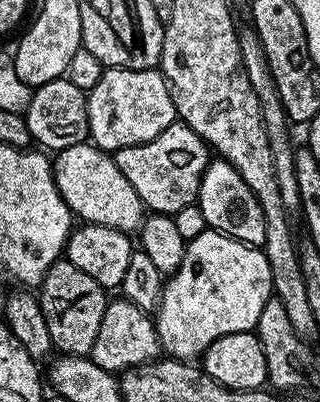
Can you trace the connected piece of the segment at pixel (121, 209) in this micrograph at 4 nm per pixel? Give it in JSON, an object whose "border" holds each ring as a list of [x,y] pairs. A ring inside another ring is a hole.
{"border":[[[90,142],[74,144],[54,157],[53,171],[61,198],[80,221],[109,226],[128,234],[138,233],[142,229],[145,219],[143,203],[137,190],[129,186],[125,174],[117,170],[112,153],[103,152]]]}

